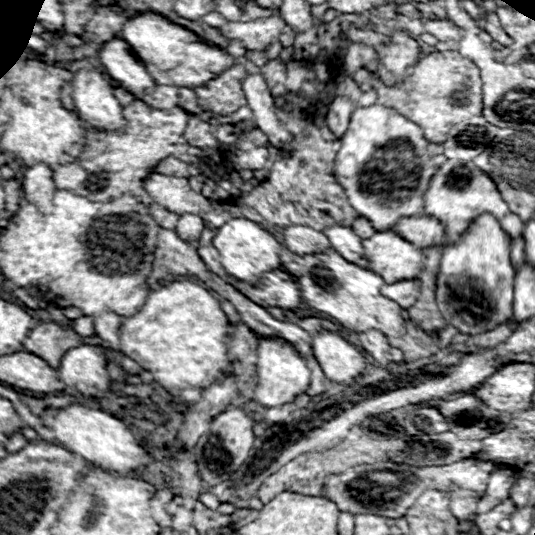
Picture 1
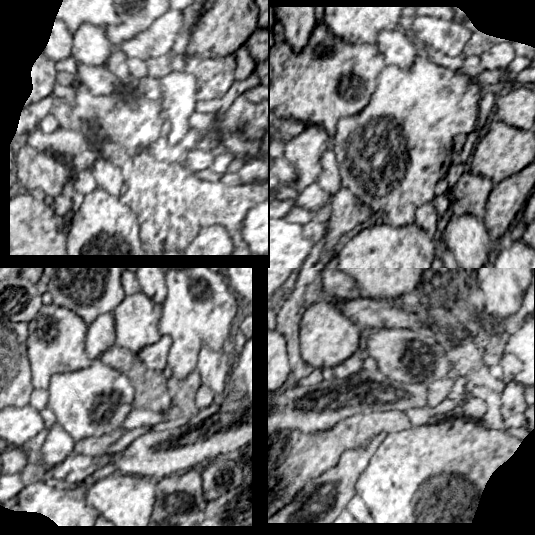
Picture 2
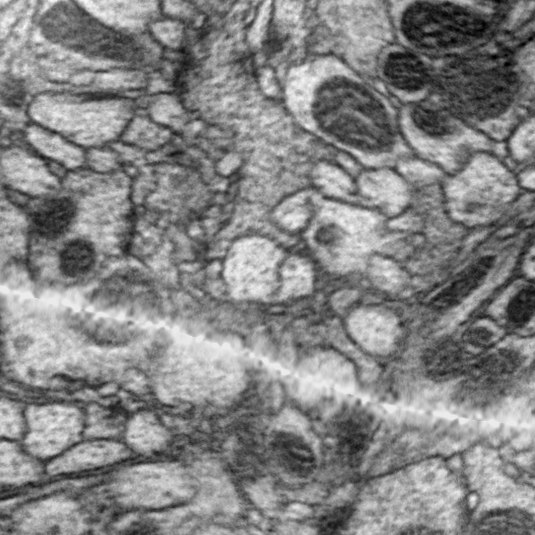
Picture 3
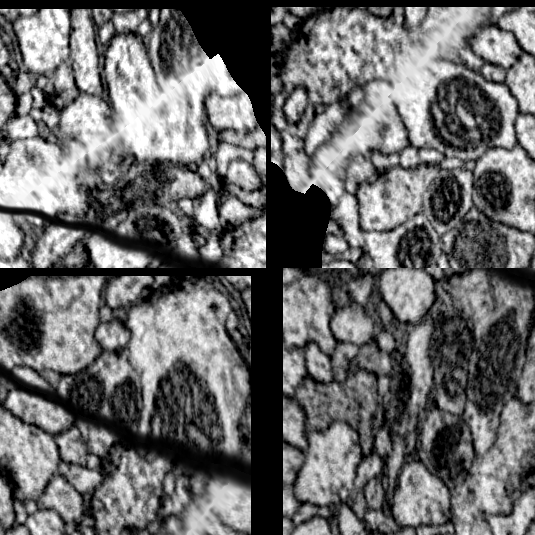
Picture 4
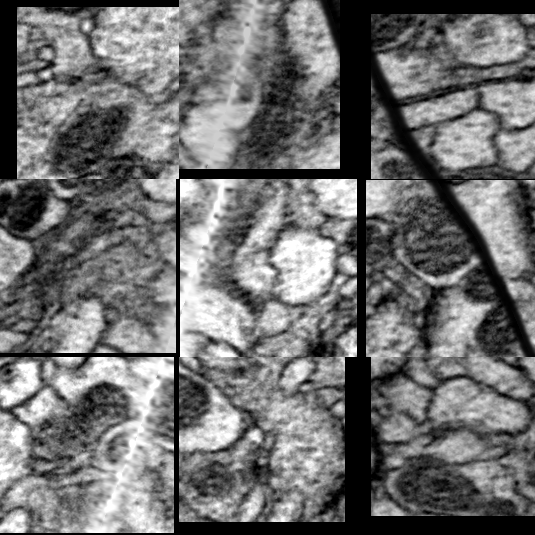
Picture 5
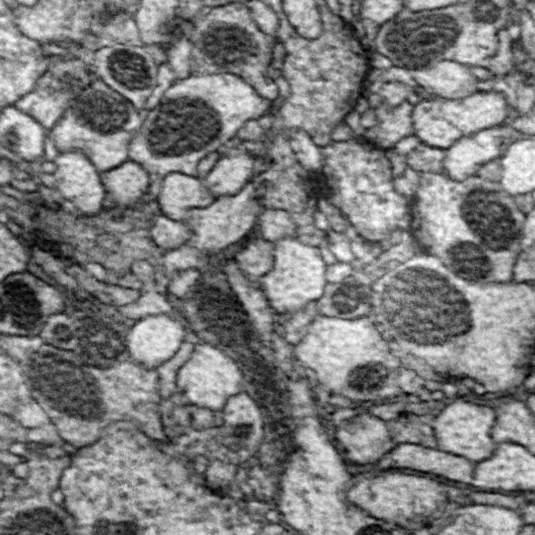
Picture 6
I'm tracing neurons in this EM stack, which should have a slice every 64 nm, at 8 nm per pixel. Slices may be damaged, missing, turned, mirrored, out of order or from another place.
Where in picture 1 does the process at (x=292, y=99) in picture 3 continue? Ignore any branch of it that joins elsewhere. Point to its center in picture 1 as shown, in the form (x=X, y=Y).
(x=381, y=159)

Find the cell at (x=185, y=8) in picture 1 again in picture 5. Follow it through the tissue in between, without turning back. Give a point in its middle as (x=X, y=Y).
(x=514, y=462)

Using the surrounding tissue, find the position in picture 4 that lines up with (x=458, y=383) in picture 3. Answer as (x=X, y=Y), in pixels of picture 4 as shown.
(x=485, y=339)

